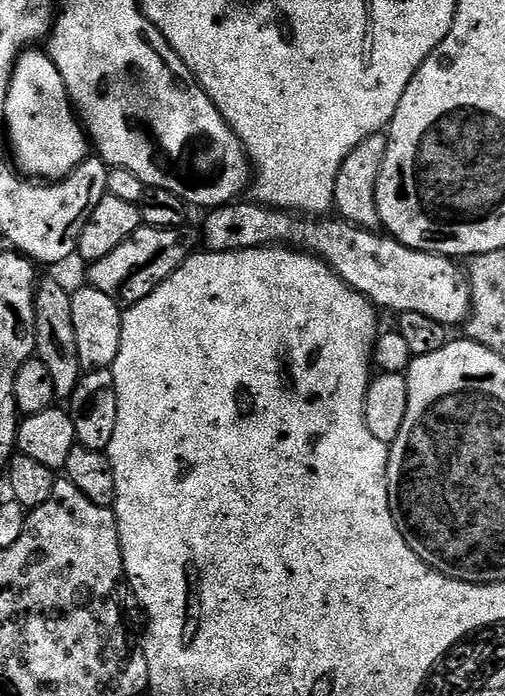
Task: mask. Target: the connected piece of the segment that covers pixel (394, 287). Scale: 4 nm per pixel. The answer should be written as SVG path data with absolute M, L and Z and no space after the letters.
M233 202L230 204L224 204L221 208L211 209L207 213L208 216L204 220L204 244L203 247L210 252L245 252L251 248L268 248L269 246L276 246L272 244L293 244L296 249L304 254L311 254L313 256L320 257L321 261L331 271L337 272L344 281L346 281L358 294L362 294L366 297L369 302L375 304L377 309L383 310L384 308L388 312L393 312L393 314L399 314L402 312L417 312L418 314L426 314L426 318L434 318L434 322L442 322L445 326L453 326L452 324L463 325L467 321L468 317L472 314L472 288L468 285L468 273L463 267L460 268L455 259L439 256L433 252L419 252L413 248L407 248L404 244L400 244L397 240L392 239L391 236L387 234L381 234L376 230L369 230L367 228L356 228L353 224L349 224L347 220L342 220L339 218L333 218L333 220L328 220L332 218L309 218L304 214L293 214L287 210L281 210L278 208L269 208L263 204L257 204L255 202Z

